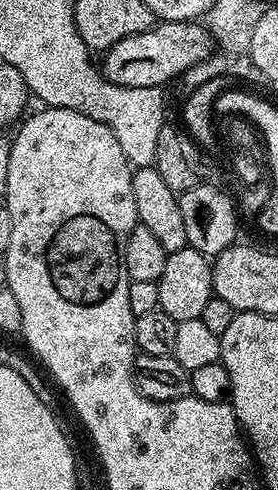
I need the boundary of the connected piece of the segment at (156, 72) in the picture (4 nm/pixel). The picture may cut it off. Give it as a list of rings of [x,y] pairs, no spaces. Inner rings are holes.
[[[167,20],[155,23],[153,28],[140,34],[132,34],[116,42],[116,46],[106,49],[106,61],[101,61],[100,68],[106,79],[125,88],[162,88],[173,76],[182,76],[189,68],[204,63],[210,56],[210,46],[212,47],[212,36],[205,23],[193,20]]]

